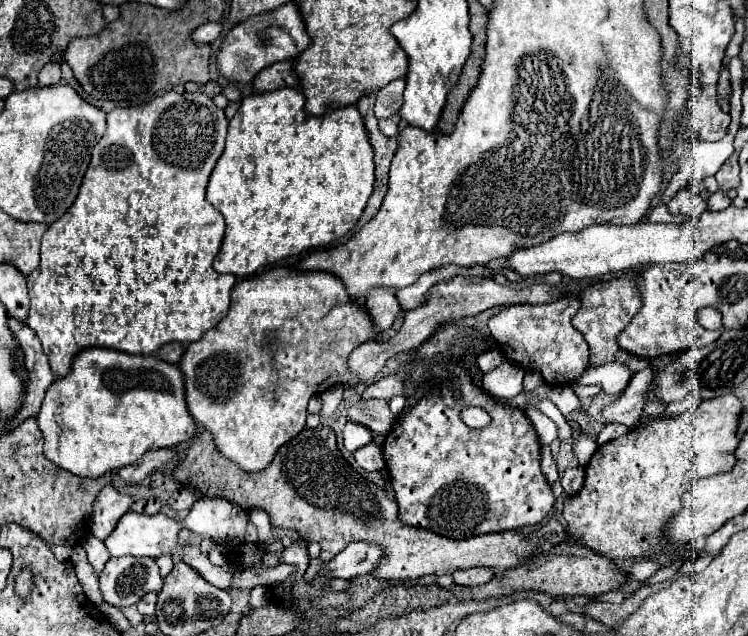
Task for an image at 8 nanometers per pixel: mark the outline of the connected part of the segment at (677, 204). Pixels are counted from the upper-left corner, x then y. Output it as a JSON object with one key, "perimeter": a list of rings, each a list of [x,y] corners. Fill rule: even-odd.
{"perimeter":[[[682,188],[670,200],[668,210],[676,216],[682,216],[684,220],[698,220],[698,216],[702,216],[702,212],[706,212],[706,202],[702,196],[694,196],[690,192],[690,188]]]}

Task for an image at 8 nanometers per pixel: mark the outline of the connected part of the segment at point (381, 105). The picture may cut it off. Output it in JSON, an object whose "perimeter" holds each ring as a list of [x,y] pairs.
{"perimeter":[[[404,78],[392,80],[384,88],[380,88],[376,94],[376,106],[374,106],[376,118],[388,118],[392,114],[398,114],[404,104],[402,94],[404,94]]]}

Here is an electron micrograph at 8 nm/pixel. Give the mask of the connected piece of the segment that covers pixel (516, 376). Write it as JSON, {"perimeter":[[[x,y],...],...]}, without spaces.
{"perimeter":[[[504,360],[497,368],[482,377],[482,387],[498,398],[512,398],[520,394],[525,370],[517,364]]]}

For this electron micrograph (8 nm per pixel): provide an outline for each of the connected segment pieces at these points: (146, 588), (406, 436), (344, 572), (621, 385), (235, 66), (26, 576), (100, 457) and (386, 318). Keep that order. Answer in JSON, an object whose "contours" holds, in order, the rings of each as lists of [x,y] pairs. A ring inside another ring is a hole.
{"contours":[[[[110,558],[98,578],[102,598],[116,606],[128,608],[146,592],[160,592],[162,576],[152,558]]],[[[448,360],[436,364],[432,366],[432,378],[440,384],[398,416],[398,424],[386,434],[382,444],[390,484],[400,508],[400,520],[408,526],[428,528],[454,540],[538,524],[550,512],[554,496],[540,470],[542,446],[538,434],[524,410],[510,408],[488,396],[472,382],[470,370],[466,370],[464,362]],[[468,406],[484,408],[492,418],[490,424],[480,430],[468,428],[460,418],[460,412]]],[[[352,542],[342,552],[338,552],[330,562],[324,562],[318,570],[320,578],[356,578],[360,574],[368,574],[374,564],[378,564],[382,556],[382,548],[366,544],[366,542]]],[[[608,362],[602,366],[588,366],[586,372],[576,380],[576,384],[598,384],[602,392],[618,396],[624,392],[632,378],[632,370],[624,362]]],[[[288,2],[272,12],[252,16],[246,22],[242,22],[240,26],[234,26],[226,34],[220,50],[216,52],[218,72],[228,82],[234,80],[234,82],[248,84],[252,80],[252,76],[258,74],[262,68],[276,64],[276,62],[282,62],[282,60],[296,58],[304,48],[308,48],[308,44],[310,44],[310,38],[306,34],[304,24],[302,24],[300,12],[294,2]]],[[[26,568],[16,576],[16,592],[18,596],[24,596],[24,594],[28,596],[30,588],[32,588],[32,572]]],[[[110,348],[82,350],[74,358],[70,374],[50,384],[36,418],[46,440],[44,452],[48,460],[72,474],[88,478],[98,478],[106,472],[134,464],[148,450],[170,448],[192,440],[196,434],[196,422],[186,406],[184,374],[180,366],[164,362],[156,356],[126,354]]],[[[372,288],[366,296],[366,308],[376,322],[378,332],[386,332],[394,324],[396,316],[402,312],[396,294],[386,288]]]]}

